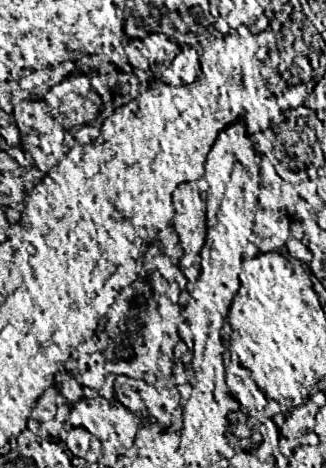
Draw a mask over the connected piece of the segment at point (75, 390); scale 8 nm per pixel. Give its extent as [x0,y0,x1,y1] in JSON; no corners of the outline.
[60,378,84,404]

